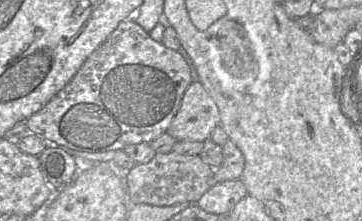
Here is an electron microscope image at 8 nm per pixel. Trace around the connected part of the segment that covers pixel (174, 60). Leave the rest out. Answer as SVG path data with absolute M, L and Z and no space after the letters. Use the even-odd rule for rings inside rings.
M124 20L65 87L27 118L26 124L29 133L66 150L123 150L164 134L191 82L190 67L178 51L152 39L137 22Z

